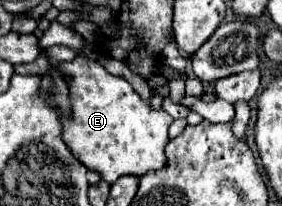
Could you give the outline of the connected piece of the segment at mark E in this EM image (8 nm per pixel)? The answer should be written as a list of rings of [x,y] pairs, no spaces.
[[[76,56],[72,62],[62,62],[56,70],[60,70],[60,74],[68,78],[72,102],[72,118],[64,120],[64,142],[88,170],[98,172],[102,180],[114,184],[120,176],[144,176],[148,172],[166,168],[164,148],[170,140],[168,128],[174,120],[170,114],[166,114],[164,110],[154,110],[122,76],[112,76],[96,60]]]

